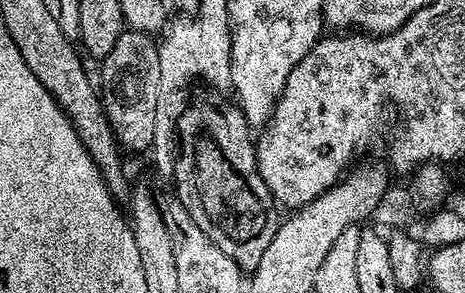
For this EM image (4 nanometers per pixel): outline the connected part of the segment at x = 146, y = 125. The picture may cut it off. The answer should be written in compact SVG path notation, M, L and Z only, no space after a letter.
M124 31L121 39L117 39L117 47L102 58L103 85L101 81L101 100L103 112L115 132L115 140L124 150L132 149L135 153L143 153L152 148L157 131L157 99L161 99L161 63L159 62L159 46L148 34Z

